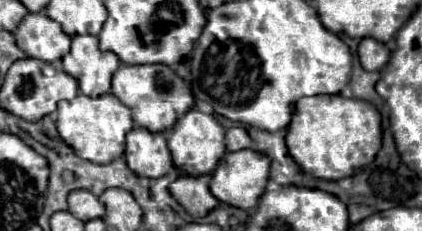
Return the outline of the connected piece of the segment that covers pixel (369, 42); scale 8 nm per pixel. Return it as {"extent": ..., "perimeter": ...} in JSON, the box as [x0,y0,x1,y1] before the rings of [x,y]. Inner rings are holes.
{"extent":[359,38,389,72],"perimeter":[[[363,38],[359,42],[359,60],[361,66],[369,72],[379,72],[389,60],[389,48],[373,38]]]}

